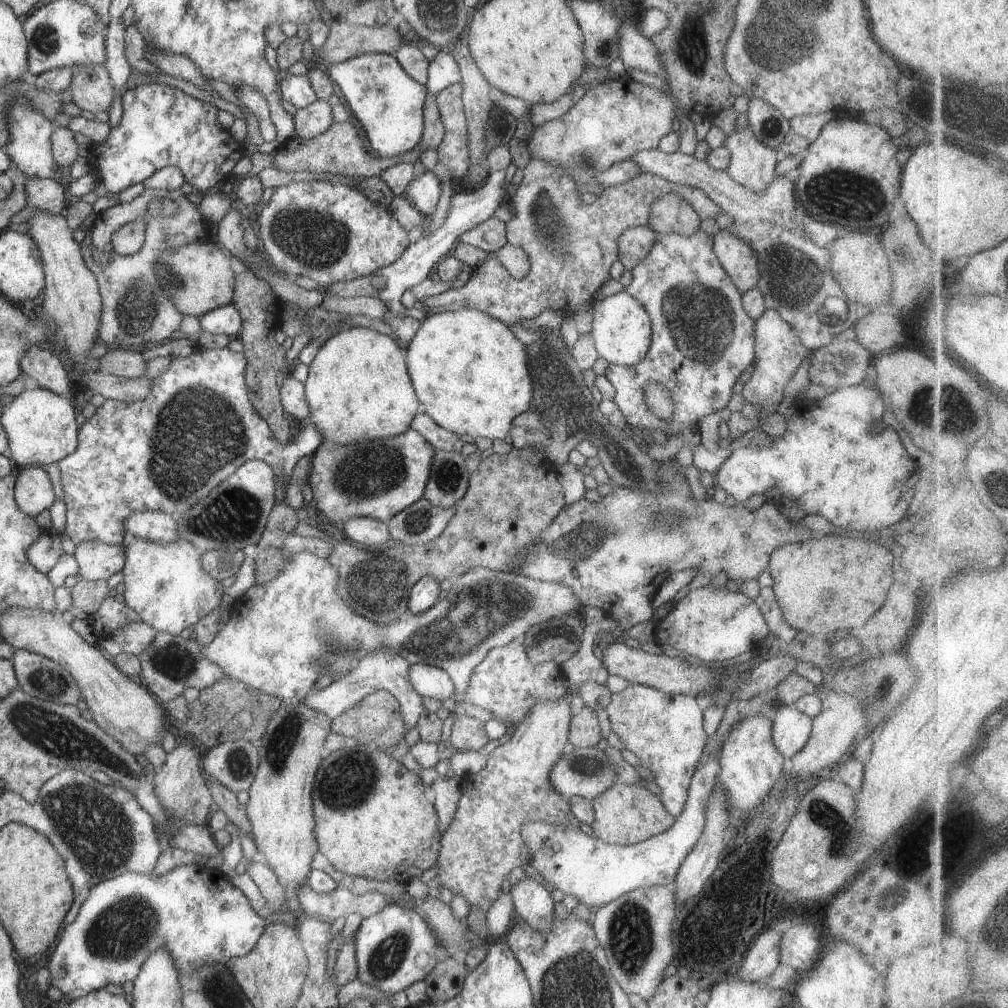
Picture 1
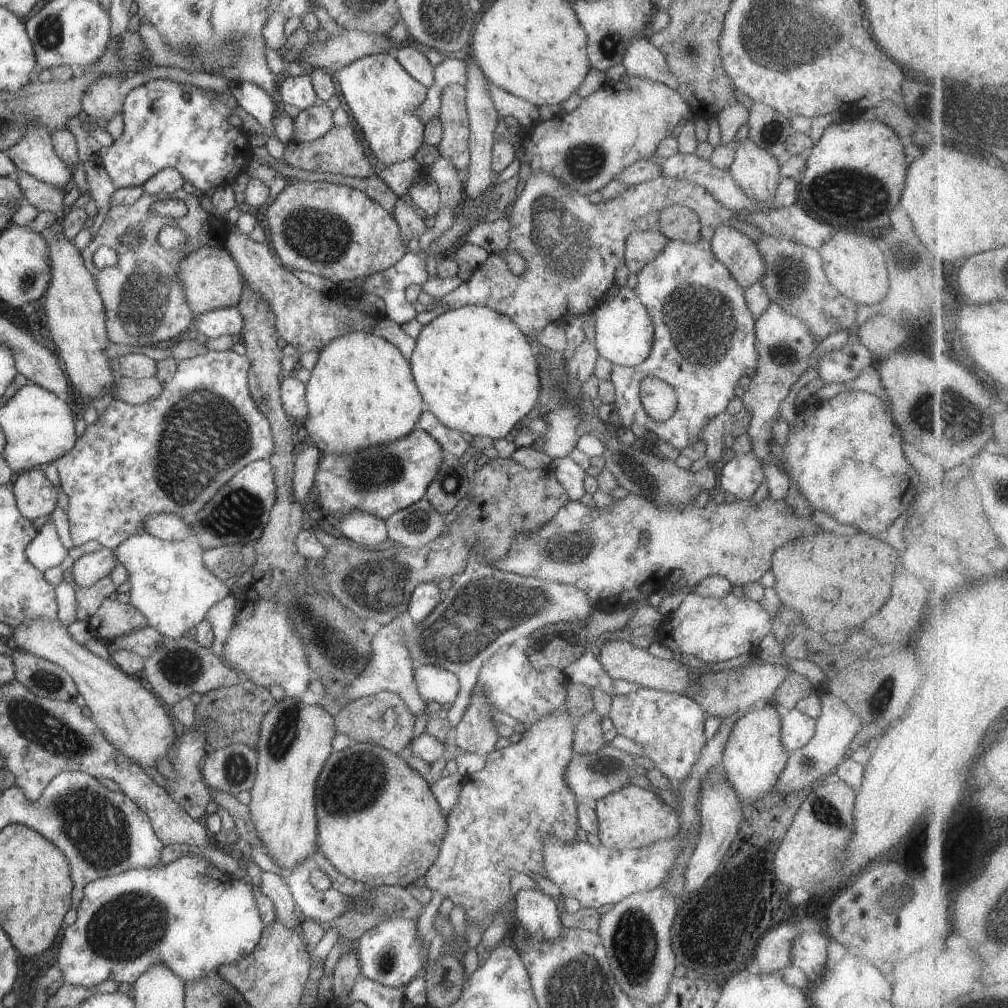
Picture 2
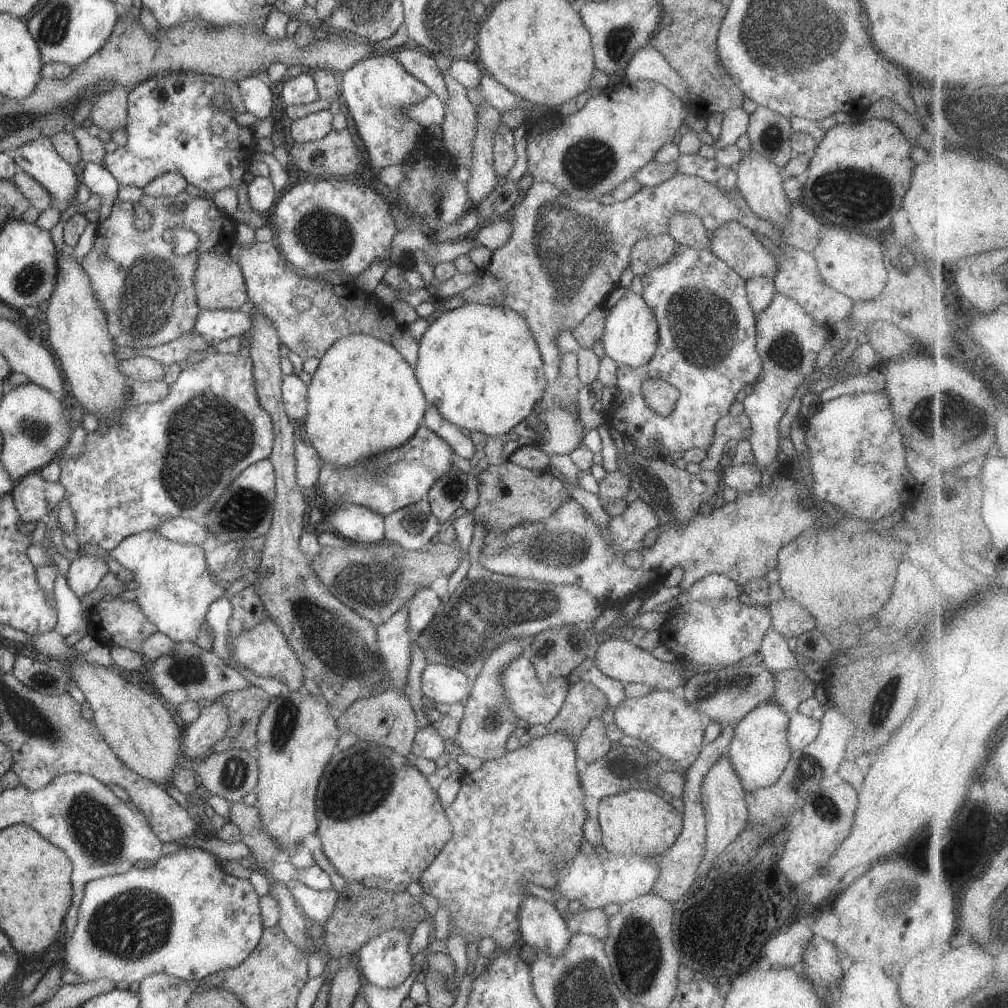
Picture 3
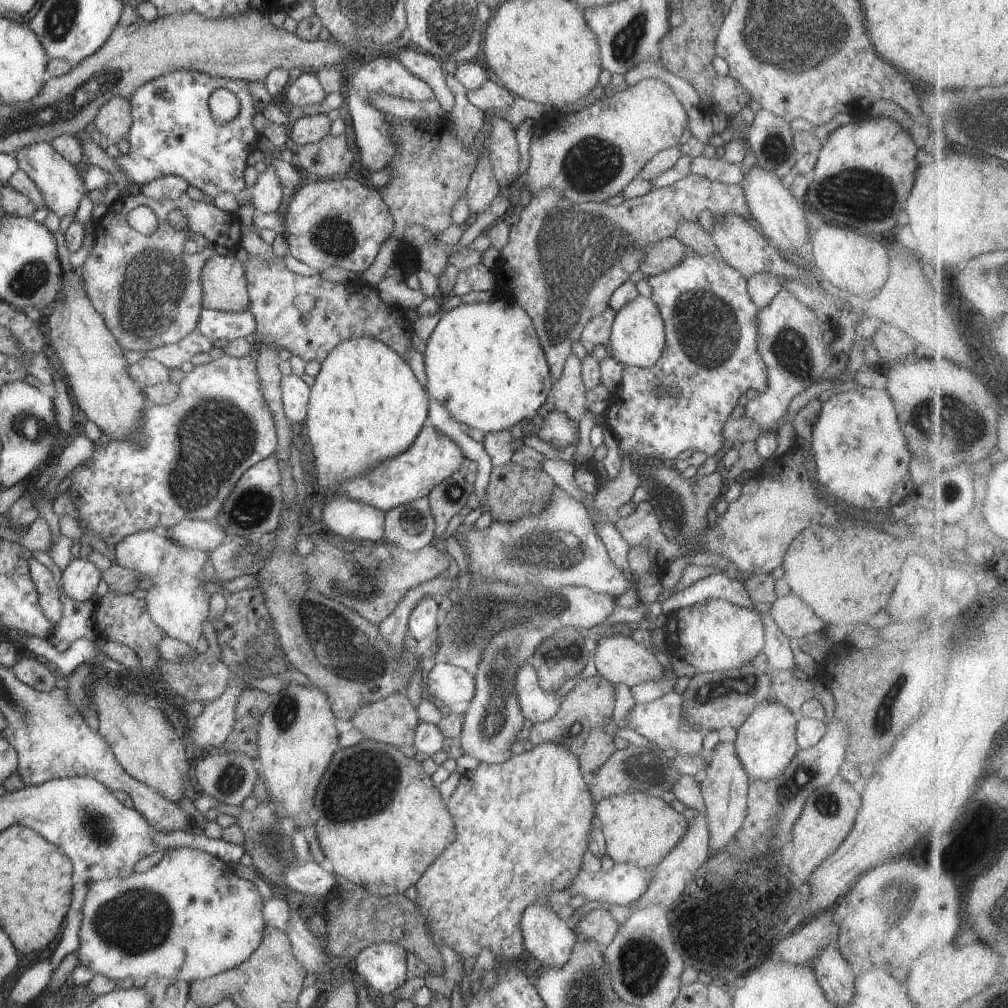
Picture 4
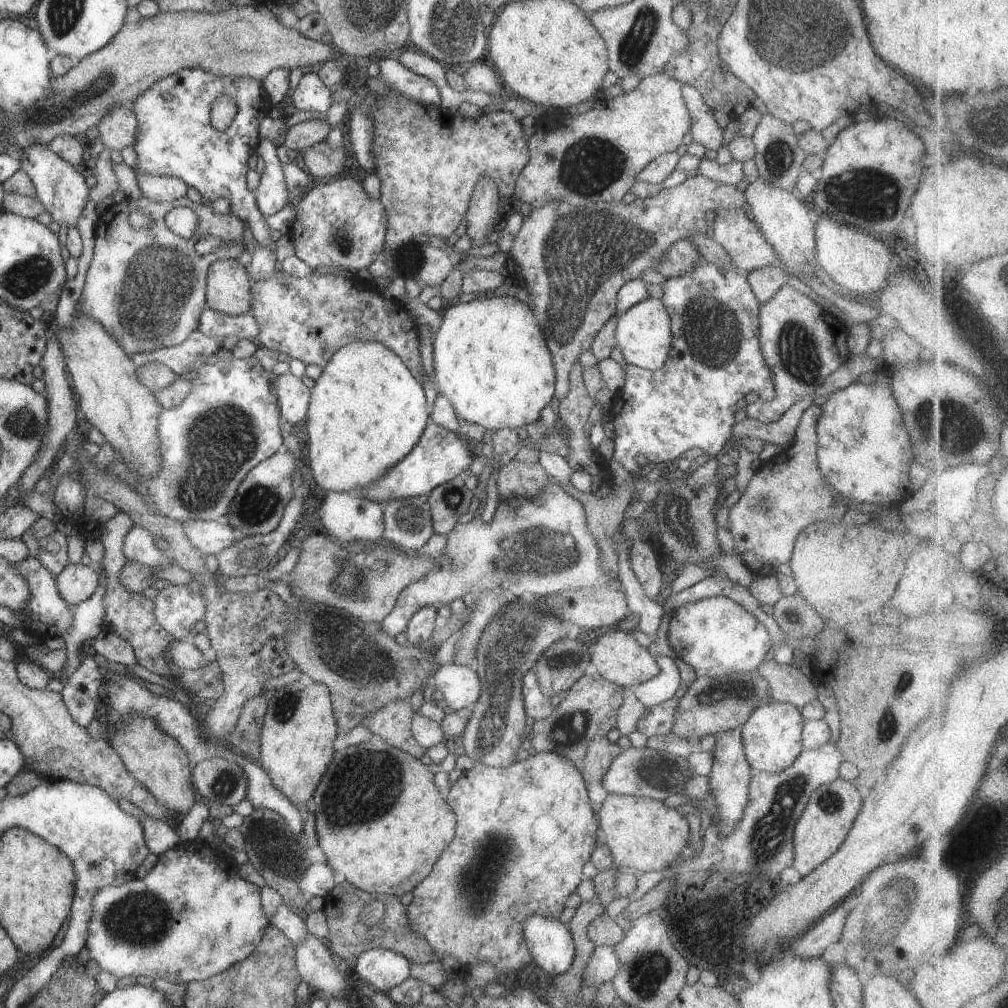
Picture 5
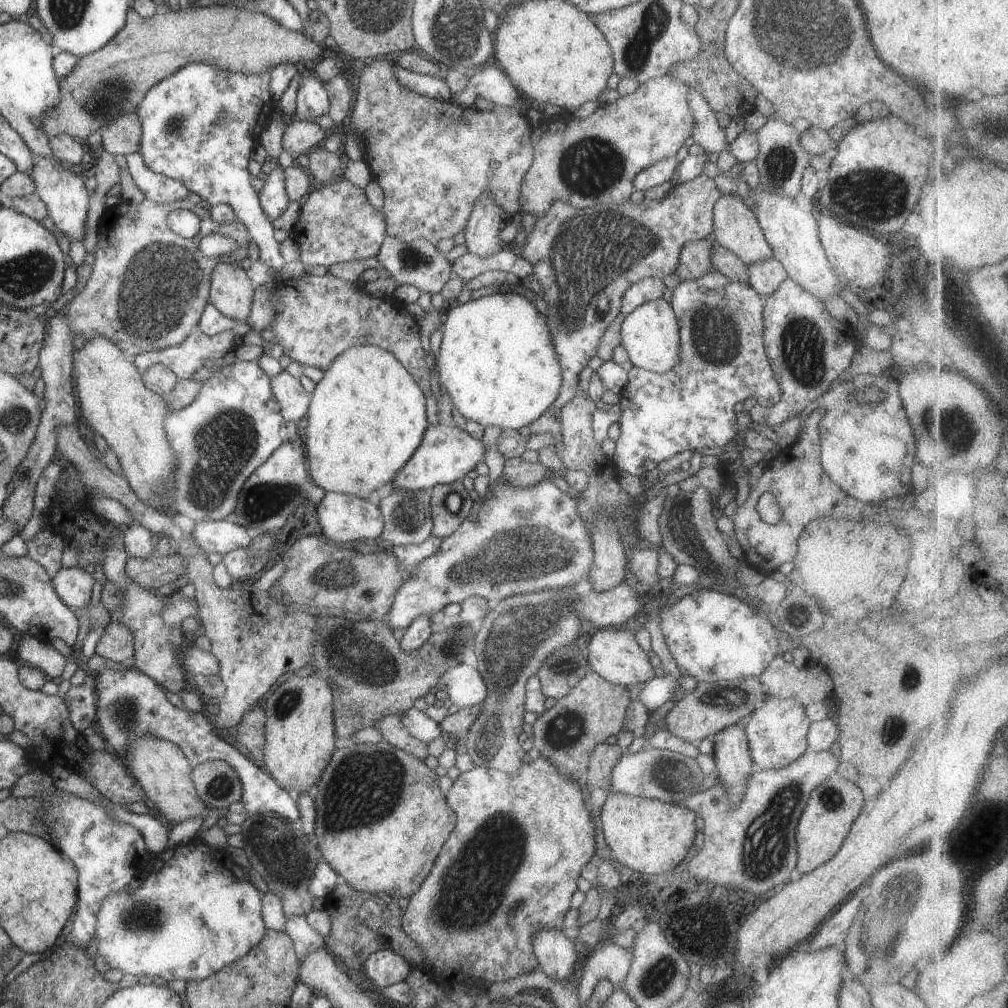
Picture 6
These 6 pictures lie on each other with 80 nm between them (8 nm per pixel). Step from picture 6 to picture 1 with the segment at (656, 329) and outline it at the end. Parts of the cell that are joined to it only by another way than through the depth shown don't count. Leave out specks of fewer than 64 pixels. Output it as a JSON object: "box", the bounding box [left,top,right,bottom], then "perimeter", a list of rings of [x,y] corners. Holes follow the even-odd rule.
{"box":[591,289,651,366],"perimeter":[[[625,289],[596,300],[593,305],[591,337],[600,358],[610,364],[632,366],[638,364],[651,345],[651,318],[646,309]]]}

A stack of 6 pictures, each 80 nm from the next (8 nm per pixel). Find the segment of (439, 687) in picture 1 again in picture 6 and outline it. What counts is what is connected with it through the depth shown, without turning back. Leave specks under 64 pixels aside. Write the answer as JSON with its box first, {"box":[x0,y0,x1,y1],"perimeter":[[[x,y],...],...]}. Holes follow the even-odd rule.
{"box":[440,662,488,709],"perimeter":[[[463,662],[450,667],[442,675],[440,687],[447,690],[448,703],[455,704],[459,709],[483,703],[488,694],[486,681],[482,678],[480,671]]]}

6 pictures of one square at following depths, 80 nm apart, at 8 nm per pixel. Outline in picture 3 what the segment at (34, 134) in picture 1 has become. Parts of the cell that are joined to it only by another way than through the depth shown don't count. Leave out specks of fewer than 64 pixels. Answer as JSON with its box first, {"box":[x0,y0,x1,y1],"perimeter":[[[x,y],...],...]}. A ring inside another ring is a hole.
{"box":[7,138,78,213],"perimeter":[[[36,138],[26,142],[20,148],[16,148],[13,152],[7,153],[14,162],[32,176],[38,184],[42,184],[49,196],[52,196],[52,207],[60,210],[61,213],[68,210],[73,203],[76,202],[78,192],[78,178],[72,170],[72,166],[68,166],[69,162],[57,152],[56,146],[48,138]]]}

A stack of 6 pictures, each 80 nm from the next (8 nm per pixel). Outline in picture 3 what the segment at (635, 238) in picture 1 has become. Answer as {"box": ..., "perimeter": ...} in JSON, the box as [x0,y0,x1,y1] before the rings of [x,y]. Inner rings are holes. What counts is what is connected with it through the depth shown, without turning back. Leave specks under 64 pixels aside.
{"box":[630,234,678,277],"perimeter":[[[669,234],[640,238],[631,251],[630,270],[635,276],[642,277],[650,270],[666,264],[678,250],[678,244]]]}

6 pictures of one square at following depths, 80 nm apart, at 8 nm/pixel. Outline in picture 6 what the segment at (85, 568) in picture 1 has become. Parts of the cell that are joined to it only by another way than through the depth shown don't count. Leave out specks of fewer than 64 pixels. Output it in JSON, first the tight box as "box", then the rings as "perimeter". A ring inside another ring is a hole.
{"box":[51,567,98,609],"perimeter":[[[78,567],[60,568],[51,583],[62,602],[71,609],[86,608],[92,598],[92,586],[98,575],[92,575]]]}

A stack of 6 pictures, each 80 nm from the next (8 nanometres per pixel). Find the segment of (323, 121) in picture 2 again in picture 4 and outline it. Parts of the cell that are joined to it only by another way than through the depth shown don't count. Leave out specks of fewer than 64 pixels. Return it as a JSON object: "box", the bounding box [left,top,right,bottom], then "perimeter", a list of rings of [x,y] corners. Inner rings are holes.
{"box":[288,114,331,147],"perimeter":[[[318,114],[316,116],[306,116],[294,122],[290,126],[288,133],[290,140],[296,144],[297,147],[313,144],[319,142],[330,134],[331,121],[327,114]]]}

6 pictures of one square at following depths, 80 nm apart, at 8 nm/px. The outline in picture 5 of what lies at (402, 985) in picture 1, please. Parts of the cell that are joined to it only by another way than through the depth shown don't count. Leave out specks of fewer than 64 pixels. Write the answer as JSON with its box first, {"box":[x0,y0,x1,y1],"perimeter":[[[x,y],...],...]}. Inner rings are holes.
{"box":[354,947,410,994],"perimeter":[[[376,947],[358,957],[354,970],[373,991],[386,994],[410,976],[410,962],[396,951]]]}

